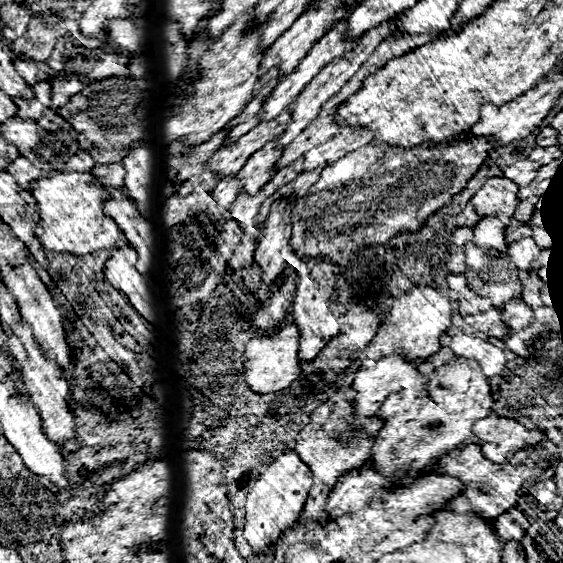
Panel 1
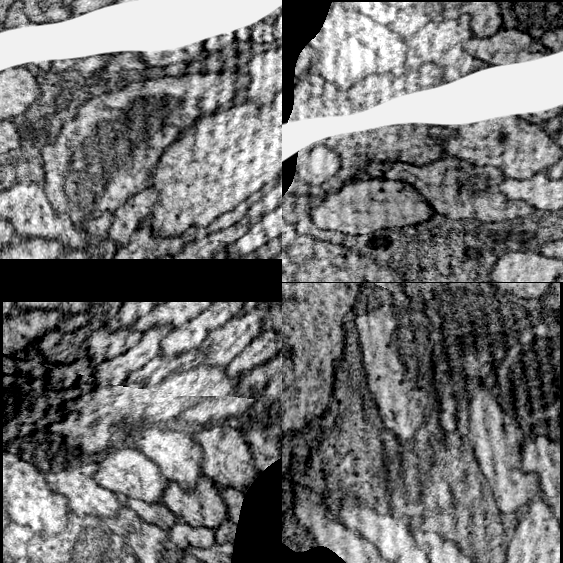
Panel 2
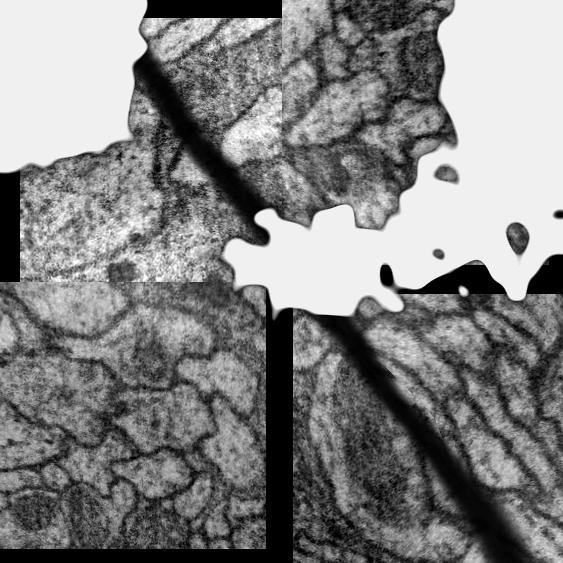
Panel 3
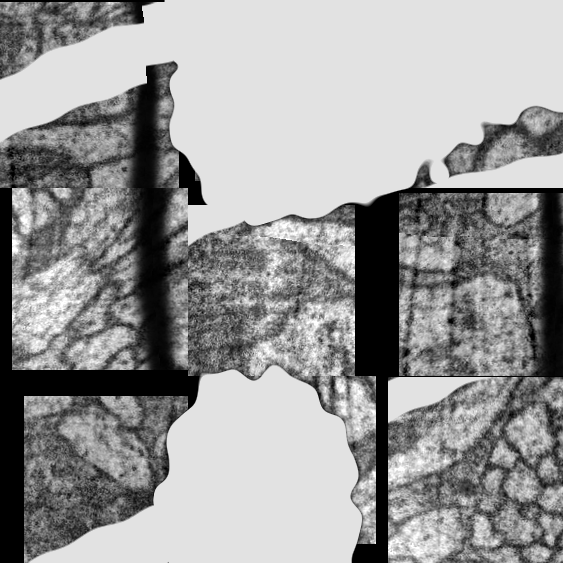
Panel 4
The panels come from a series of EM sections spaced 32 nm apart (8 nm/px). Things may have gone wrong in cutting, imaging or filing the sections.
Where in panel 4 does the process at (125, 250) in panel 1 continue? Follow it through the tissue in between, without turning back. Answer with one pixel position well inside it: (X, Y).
(122, 455)

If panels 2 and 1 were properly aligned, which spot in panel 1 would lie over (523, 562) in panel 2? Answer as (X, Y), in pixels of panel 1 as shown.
(58, 233)

